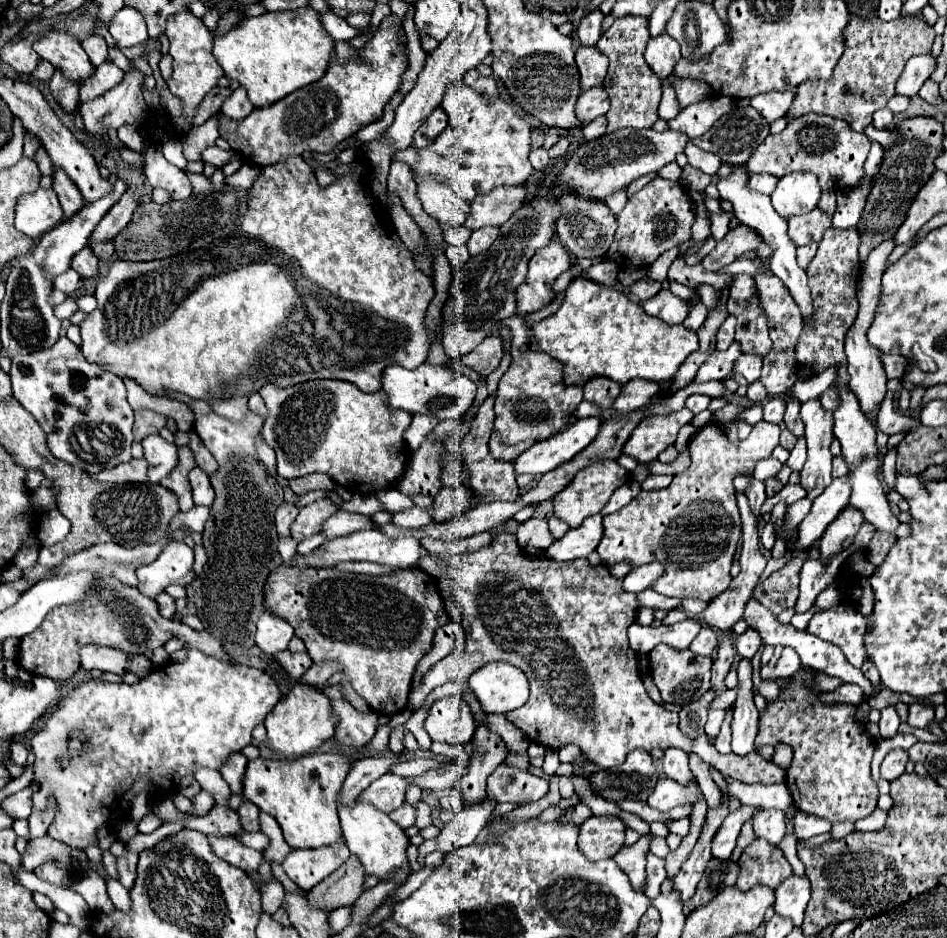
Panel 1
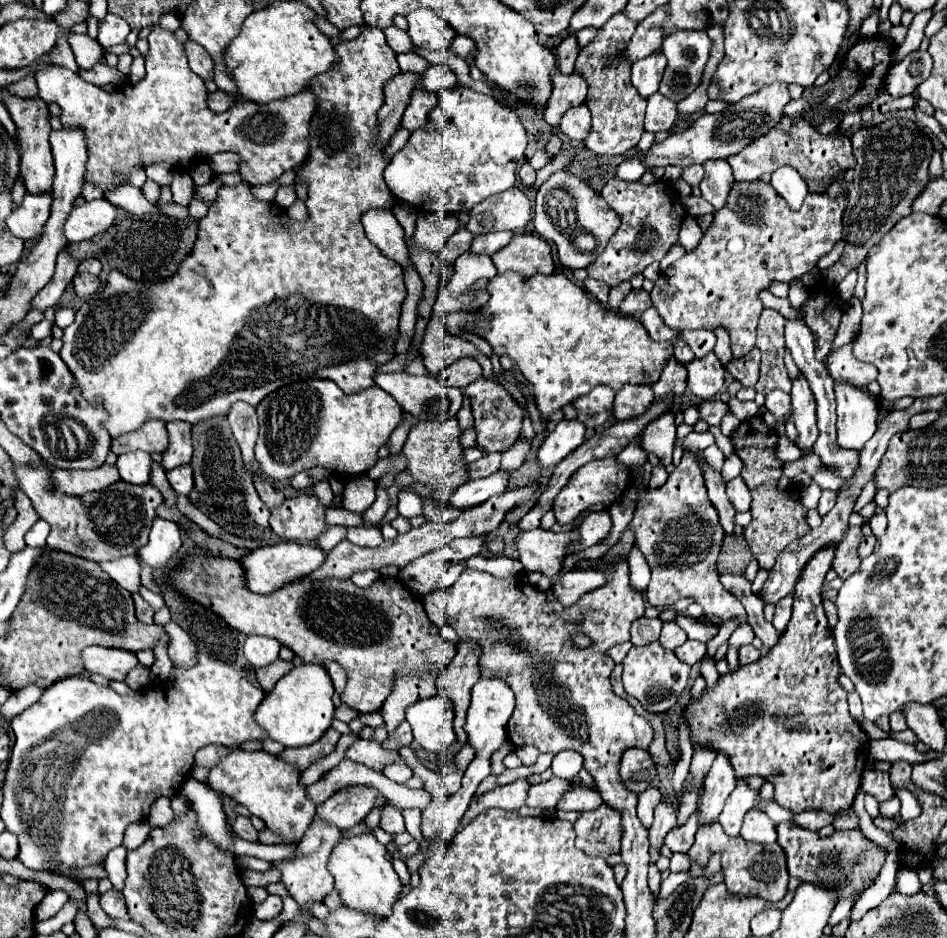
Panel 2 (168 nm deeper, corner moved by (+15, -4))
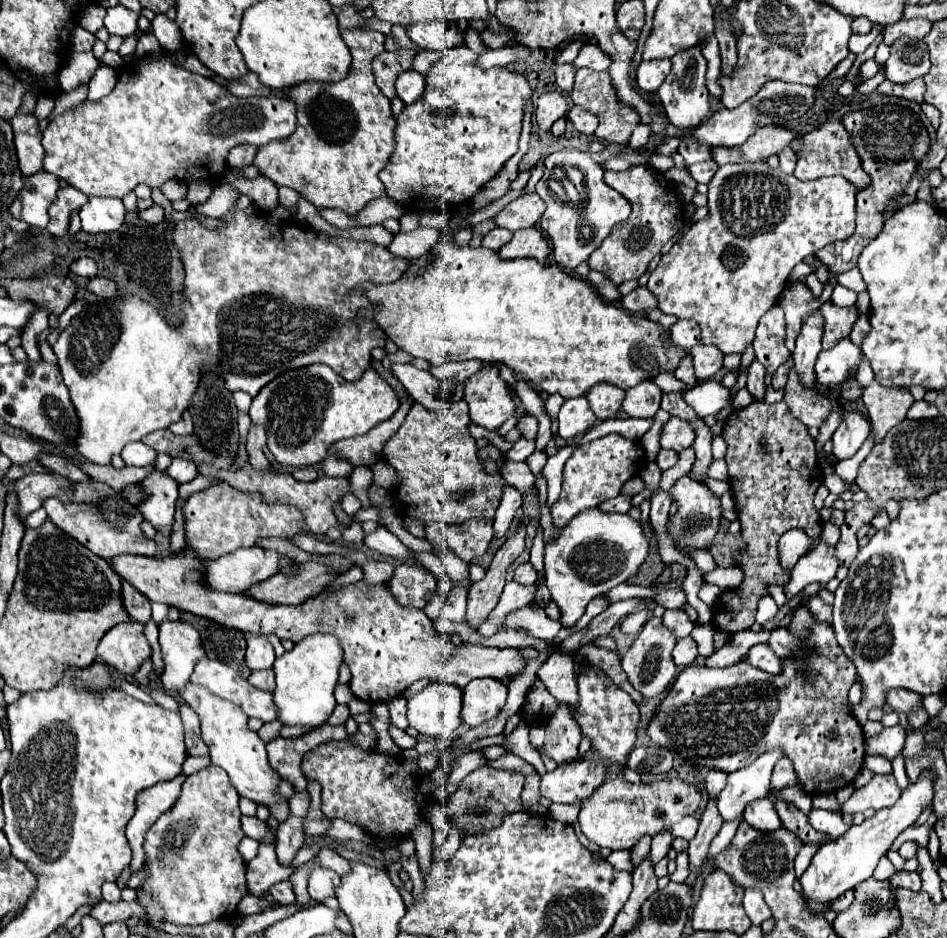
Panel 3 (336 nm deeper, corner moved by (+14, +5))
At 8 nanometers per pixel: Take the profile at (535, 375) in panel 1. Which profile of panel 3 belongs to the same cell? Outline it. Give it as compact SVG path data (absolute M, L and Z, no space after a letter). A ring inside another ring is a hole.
M485 365L477 375L469 377L463 399L469 403L471 421L489 431L497 431L515 413L509 387L499 377L497 367Z

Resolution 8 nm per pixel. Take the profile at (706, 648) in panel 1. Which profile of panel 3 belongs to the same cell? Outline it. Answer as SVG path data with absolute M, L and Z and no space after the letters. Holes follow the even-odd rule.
M685 637L685 639L679 639L675 649L673 649L673 661L679 669L685 669L689 667L697 657L697 643L693 637Z

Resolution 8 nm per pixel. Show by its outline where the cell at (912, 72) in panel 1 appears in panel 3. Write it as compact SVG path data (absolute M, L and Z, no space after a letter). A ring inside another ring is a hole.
M901 37L891 45L891 57L885 63L887 79L893 83L909 83L929 71L929 47L925 41Z

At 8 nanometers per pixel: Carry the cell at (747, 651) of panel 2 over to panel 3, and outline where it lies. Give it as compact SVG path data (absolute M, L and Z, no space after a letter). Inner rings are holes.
M757 643L749 649L747 653L747 661L763 671L769 671L769 673L777 673L781 669L781 659L769 649L767 643Z

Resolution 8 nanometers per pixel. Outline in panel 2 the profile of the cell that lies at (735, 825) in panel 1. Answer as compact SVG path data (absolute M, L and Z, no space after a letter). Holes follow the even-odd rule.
M738 778L736 780L736 788L726 798L724 810L722 810L720 818L718 818L718 822L722 824L726 834L738 836L740 826L742 826L742 818L754 806L756 798L758 798L758 790L752 790L744 778Z

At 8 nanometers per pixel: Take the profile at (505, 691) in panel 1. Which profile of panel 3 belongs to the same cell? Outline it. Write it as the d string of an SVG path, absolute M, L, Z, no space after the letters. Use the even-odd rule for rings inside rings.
M481 677L469 681L463 689L463 711L461 717L467 725L477 727L493 717L505 707L507 685L503 681L493 681L493 677Z

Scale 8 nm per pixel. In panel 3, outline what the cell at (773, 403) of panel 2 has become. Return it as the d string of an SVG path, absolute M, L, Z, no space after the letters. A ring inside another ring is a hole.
M793 361L781 365L781 367L773 373L773 389L783 389L783 387L785 387L785 383L787 383L787 373L789 373L791 365L793 365Z

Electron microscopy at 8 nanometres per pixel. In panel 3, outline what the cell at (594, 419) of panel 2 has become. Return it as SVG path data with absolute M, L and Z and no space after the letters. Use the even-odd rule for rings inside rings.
M593 385L593 389L589 389L589 393L585 397L587 397L595 417L599 421L603 421L603 419L611 419L615 415L615 411L621 407L625 391L617 389L615 385Z

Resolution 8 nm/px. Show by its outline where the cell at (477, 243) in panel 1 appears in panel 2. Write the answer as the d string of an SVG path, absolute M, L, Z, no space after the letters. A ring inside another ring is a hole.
M492 232L492 234L480 234L474 238L470 252L474 254L496 254L504 246L508 246L512 240L512 232Z

